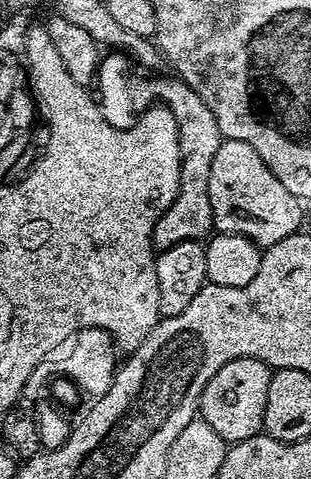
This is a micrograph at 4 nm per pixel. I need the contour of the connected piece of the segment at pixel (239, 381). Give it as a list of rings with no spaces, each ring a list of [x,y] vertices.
[[[240,357],[236,361],[228,361],[224,369],[220,369],[204,385],[204,393],[198,402],[198,415],[227,444],[239,443],[248,437],[259,434],[262,431],[264,421],[264,405],[268,401],[268,385],[272,368],[264,361],[252,357]]]

